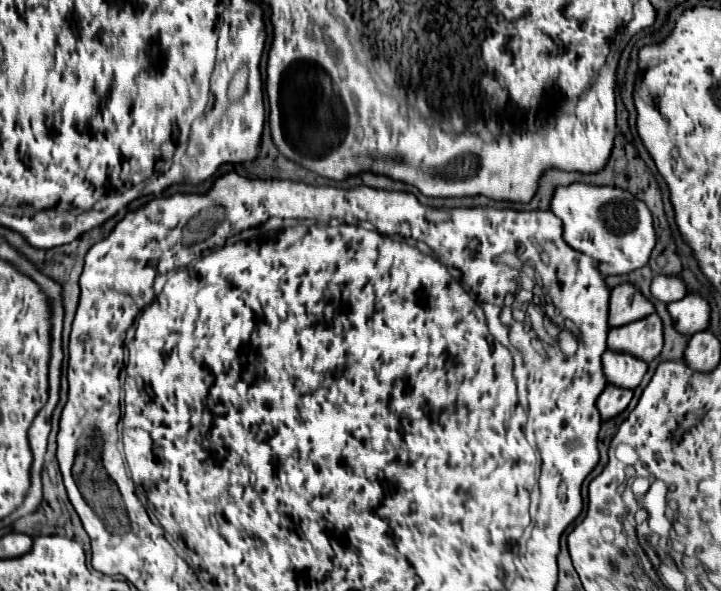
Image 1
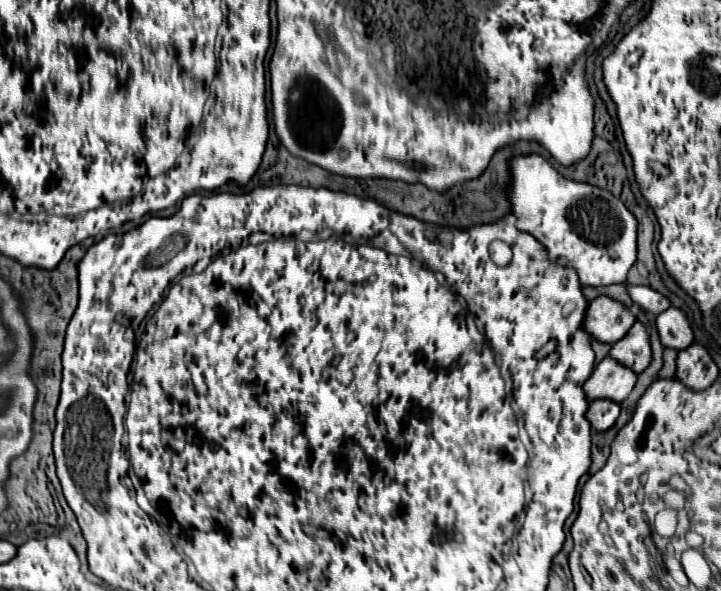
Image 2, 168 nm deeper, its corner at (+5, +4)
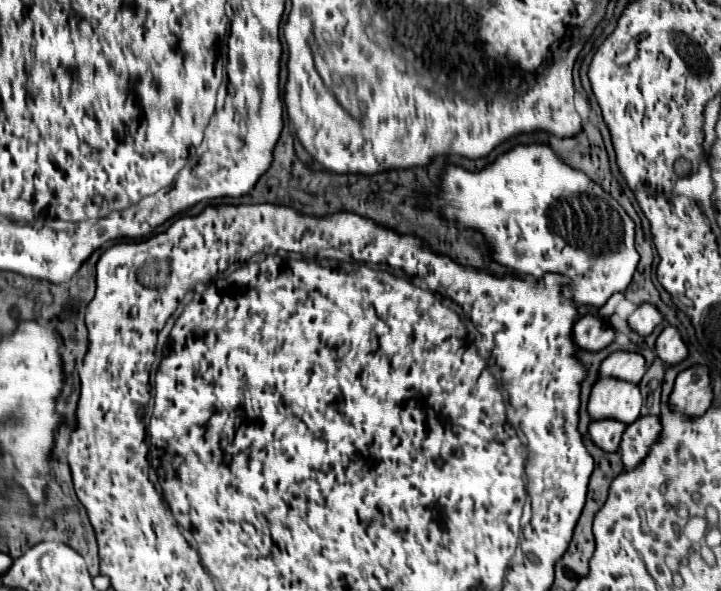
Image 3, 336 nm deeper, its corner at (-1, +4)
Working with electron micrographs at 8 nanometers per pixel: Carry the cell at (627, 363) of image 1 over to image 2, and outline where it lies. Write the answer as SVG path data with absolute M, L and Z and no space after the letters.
M606 355L594 369L592 377L586 381L584 391L590 399L612 399L622 403L636 383L636 373Z

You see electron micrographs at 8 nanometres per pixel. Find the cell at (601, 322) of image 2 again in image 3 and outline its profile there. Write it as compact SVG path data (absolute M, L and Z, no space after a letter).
M584 315L572 327L572 341L584 351L602 351L614 341L614 331L596 315Z

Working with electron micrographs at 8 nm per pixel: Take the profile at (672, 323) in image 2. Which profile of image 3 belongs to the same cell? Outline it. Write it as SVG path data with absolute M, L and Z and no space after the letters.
M666 325L664 331L656 339L654 353L664 363L664 367L674 367L674 365L678 365L680 361L686 359L688 349L686 349L686 345L684 345L678 329Z

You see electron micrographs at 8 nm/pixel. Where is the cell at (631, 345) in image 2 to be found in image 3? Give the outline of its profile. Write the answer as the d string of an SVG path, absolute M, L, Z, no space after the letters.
M618 351L618 353L612 353L610 357L606 357L600 363L598 379L614 377L614 379L628 381L628 383L640 383L644 373L646 373L646 367L644 367L644 357L642 355Z

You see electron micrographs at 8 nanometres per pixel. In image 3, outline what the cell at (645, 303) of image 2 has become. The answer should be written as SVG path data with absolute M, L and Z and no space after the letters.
M644 303L640 305L634 313L628 315L628 325L634 333L638 333L640 337L648 337L658 325L662 323L662 315L660 311L650 305L650 303Z

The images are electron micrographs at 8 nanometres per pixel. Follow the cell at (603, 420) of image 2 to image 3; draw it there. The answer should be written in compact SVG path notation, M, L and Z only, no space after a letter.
M610 419L610 421L602 421L602 423L590 423L588 435L596 447L610 453L610 451L620 449L620 439L622 439L624 429L626 429L624 423Z

